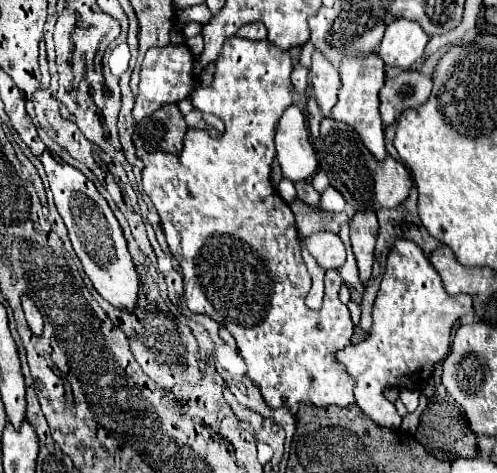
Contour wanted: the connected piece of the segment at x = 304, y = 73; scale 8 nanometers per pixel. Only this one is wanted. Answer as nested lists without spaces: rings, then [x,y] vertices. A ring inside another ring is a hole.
[[[296,66],[294,72],[292,72],[292,82],[294,82],[296,92],[298,94],[304,94],[306,92],[306,86],[308,86],[308,68]]]

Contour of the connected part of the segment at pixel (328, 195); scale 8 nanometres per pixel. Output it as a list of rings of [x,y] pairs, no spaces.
[[[328,186],[328,188],[320,194],[318,204],[314,204],[314,206],[310,206],[310,208],[318,210],[318,212],[342,212],[344,206],[346,206],[346,202],[344,202],[342,194],[340,194],[338,190],[334,190],[332,186]]]

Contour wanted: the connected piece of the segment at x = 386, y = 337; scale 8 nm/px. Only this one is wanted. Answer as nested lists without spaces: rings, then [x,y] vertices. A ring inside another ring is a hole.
[[[396,240],[388,254],[386,274],[380,284],[380,292],[374,304],[374,326],[370,336],[360,344],[348,344],[336,358],[356,380],[356,404],[378,426],[398,430],[402,416],[394,404],[384,398],[386,386],[402,386],[418,390],[432,376],[432,368],[450,350],[452,326],[458,318],[472,310],[472,298],[468,294],[446,294],[440,276],[428,262],[428,256],[408,240]]]

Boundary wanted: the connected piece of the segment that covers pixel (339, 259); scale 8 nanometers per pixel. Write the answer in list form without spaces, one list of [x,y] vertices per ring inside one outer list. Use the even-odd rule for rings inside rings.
[[[318,232],[306,238],[306,246],[314,260],[324,268],[340,268],[346,262],[346,250],[338,234],[332,232]]]

